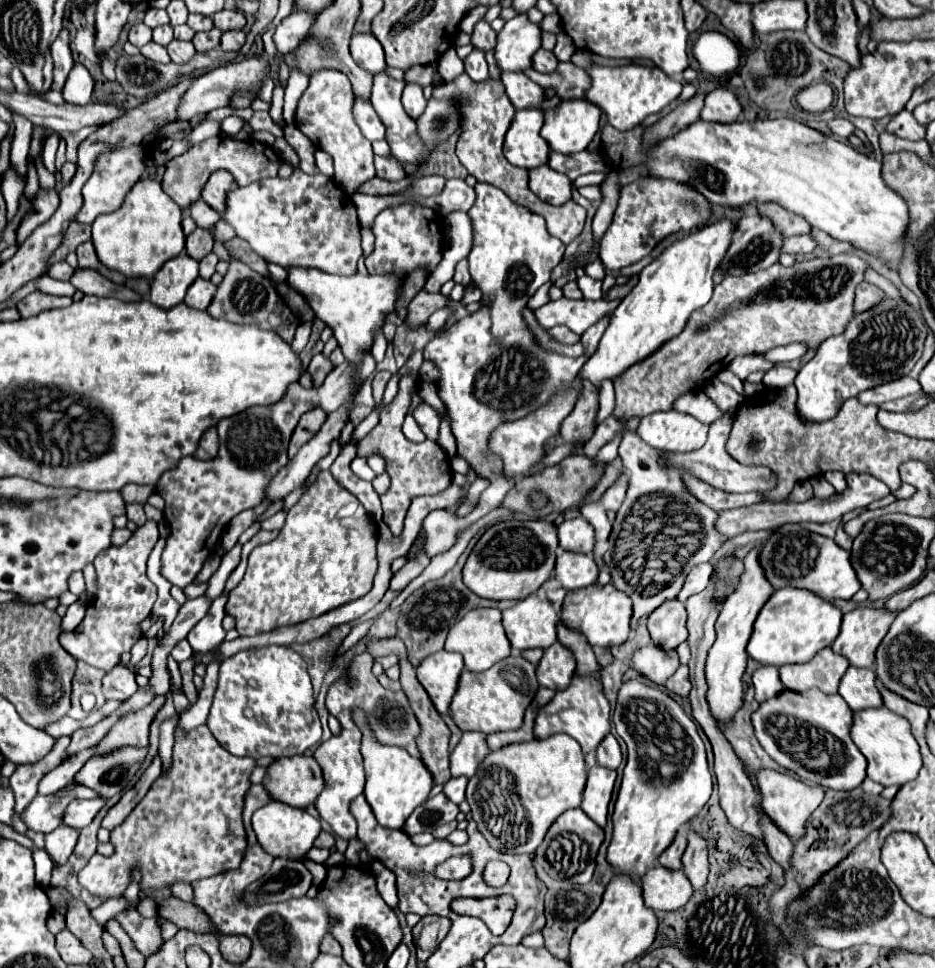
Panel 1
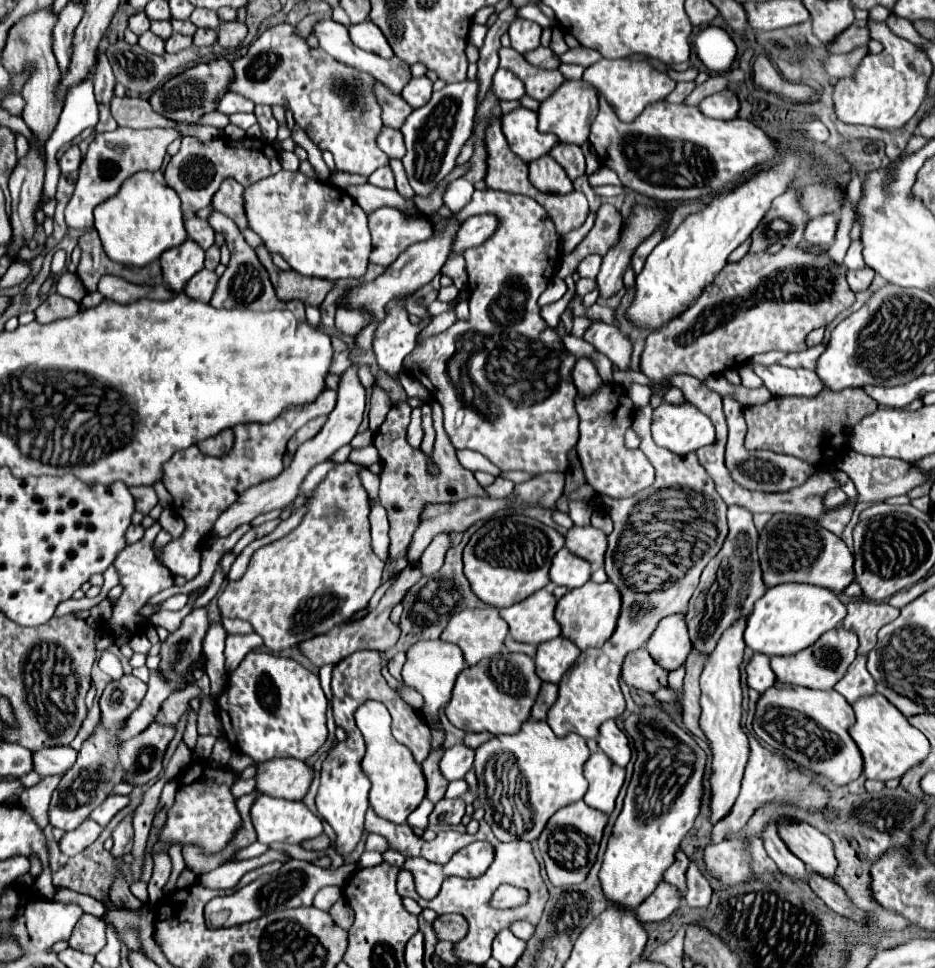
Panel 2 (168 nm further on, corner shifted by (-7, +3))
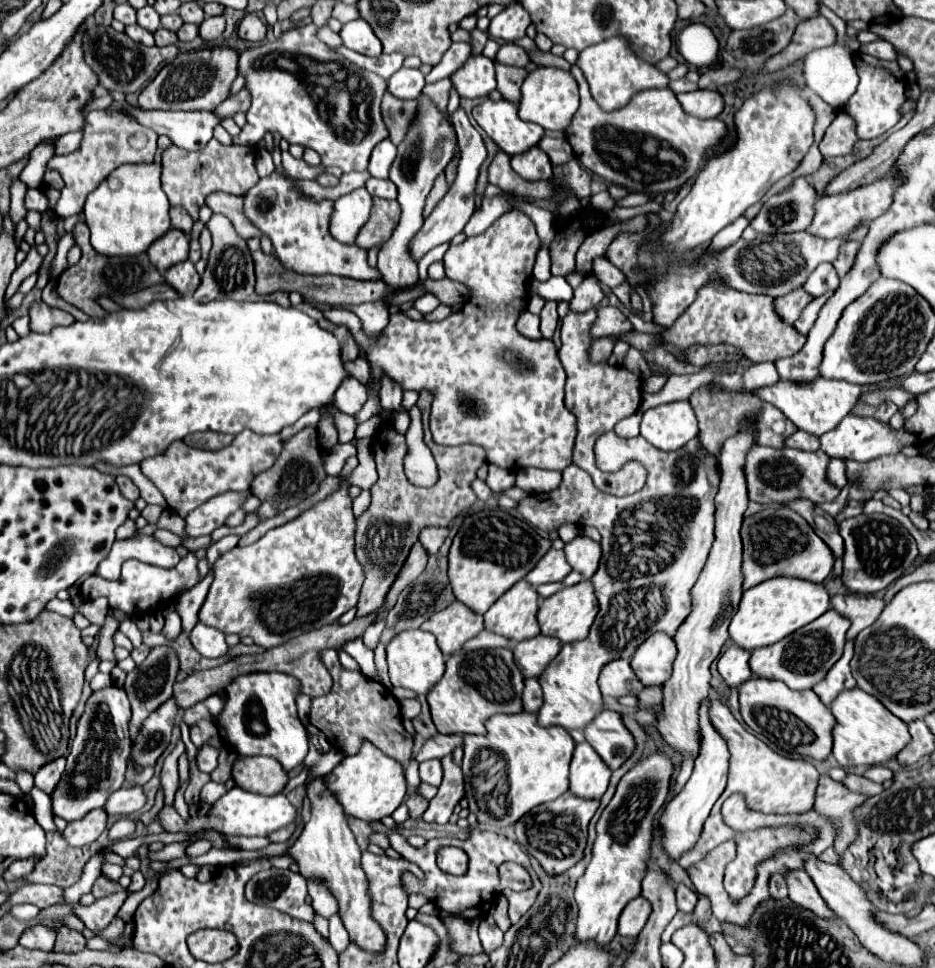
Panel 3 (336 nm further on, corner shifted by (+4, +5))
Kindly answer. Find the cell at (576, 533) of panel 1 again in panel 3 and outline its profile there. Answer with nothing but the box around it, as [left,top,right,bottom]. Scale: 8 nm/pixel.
[564,534,602,580]

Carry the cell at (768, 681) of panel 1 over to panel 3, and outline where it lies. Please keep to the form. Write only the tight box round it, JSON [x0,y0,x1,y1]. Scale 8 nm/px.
[718,646,752,688]

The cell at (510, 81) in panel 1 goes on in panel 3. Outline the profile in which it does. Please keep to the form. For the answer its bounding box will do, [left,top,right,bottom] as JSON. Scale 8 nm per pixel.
[452,56,496,98]

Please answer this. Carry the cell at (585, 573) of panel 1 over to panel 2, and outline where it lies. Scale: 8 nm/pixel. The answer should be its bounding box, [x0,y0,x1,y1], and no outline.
[549,548,593,590]

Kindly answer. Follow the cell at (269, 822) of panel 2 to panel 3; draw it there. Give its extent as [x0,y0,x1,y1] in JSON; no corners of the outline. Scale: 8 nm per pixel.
[160,788,296,836]

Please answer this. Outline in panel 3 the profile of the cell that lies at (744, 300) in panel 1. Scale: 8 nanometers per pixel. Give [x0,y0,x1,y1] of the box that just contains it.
[662,282,806,362]

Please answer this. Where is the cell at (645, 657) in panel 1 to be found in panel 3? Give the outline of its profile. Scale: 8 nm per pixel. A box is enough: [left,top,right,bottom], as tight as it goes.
[598,660,644,698]

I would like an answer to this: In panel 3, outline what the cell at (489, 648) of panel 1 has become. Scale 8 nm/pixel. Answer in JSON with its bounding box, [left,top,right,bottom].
[422,602,484,656]

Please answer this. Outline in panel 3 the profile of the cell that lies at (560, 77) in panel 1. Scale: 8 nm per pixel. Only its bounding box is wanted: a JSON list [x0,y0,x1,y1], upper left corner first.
[496,64,528,102]

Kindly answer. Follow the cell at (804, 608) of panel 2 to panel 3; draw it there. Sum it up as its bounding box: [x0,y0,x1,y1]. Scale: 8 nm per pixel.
[728,578,830,652]

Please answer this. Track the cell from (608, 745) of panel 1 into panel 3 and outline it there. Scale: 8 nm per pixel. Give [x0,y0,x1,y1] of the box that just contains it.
[584,710,636,770]

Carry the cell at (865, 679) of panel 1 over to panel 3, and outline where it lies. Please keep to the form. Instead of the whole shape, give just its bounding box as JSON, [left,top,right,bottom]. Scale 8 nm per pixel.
[812,640,856,706]

